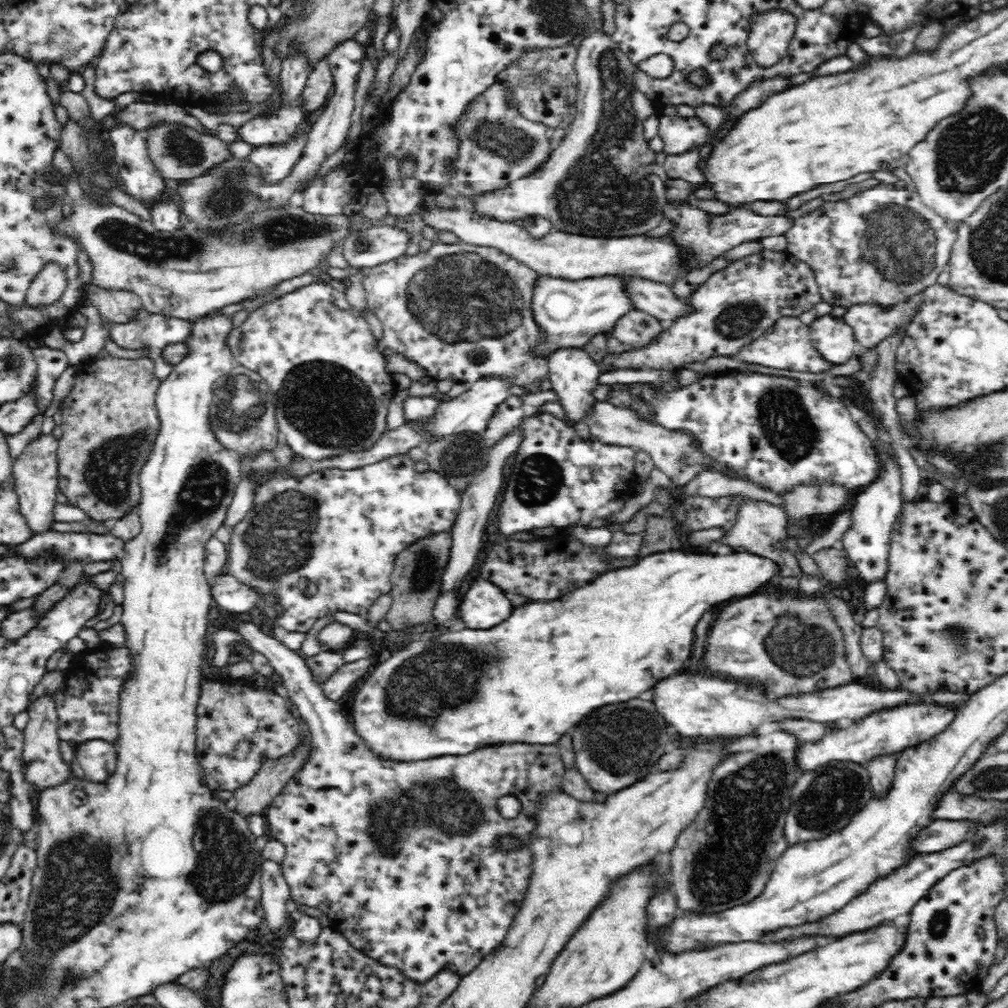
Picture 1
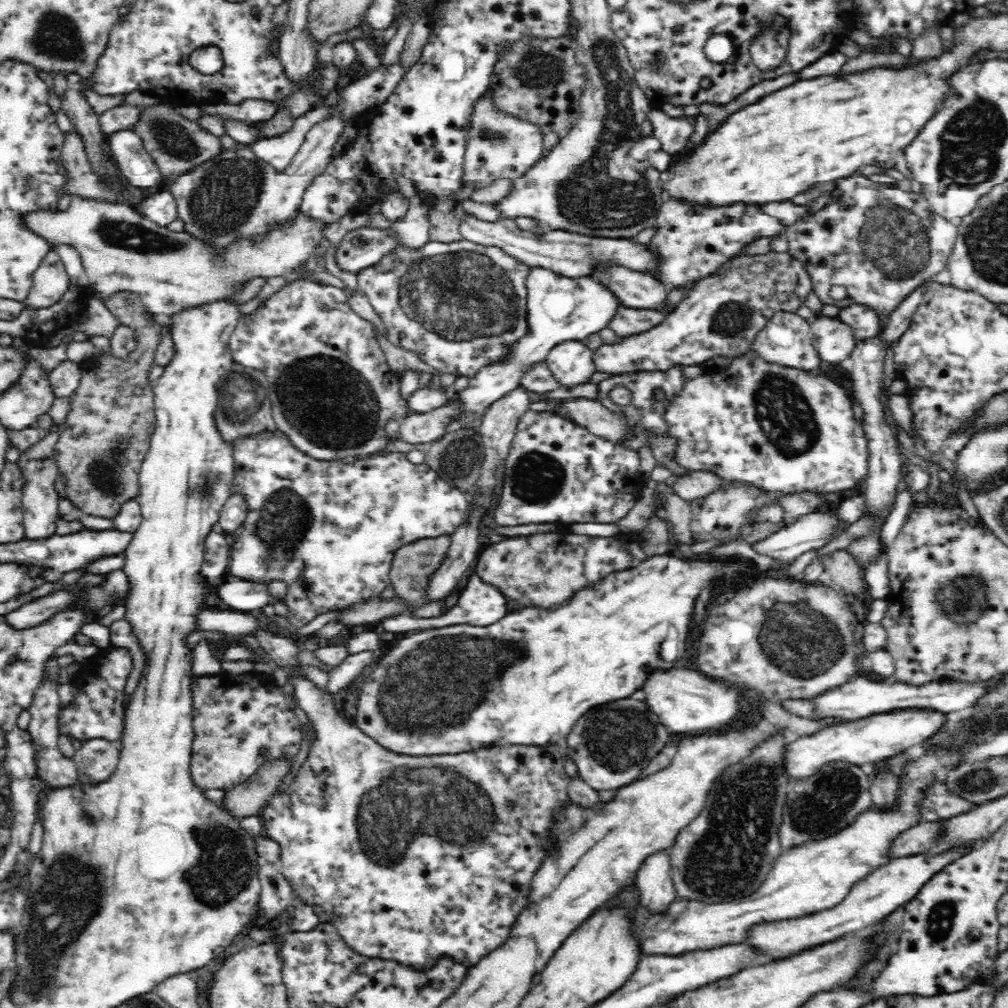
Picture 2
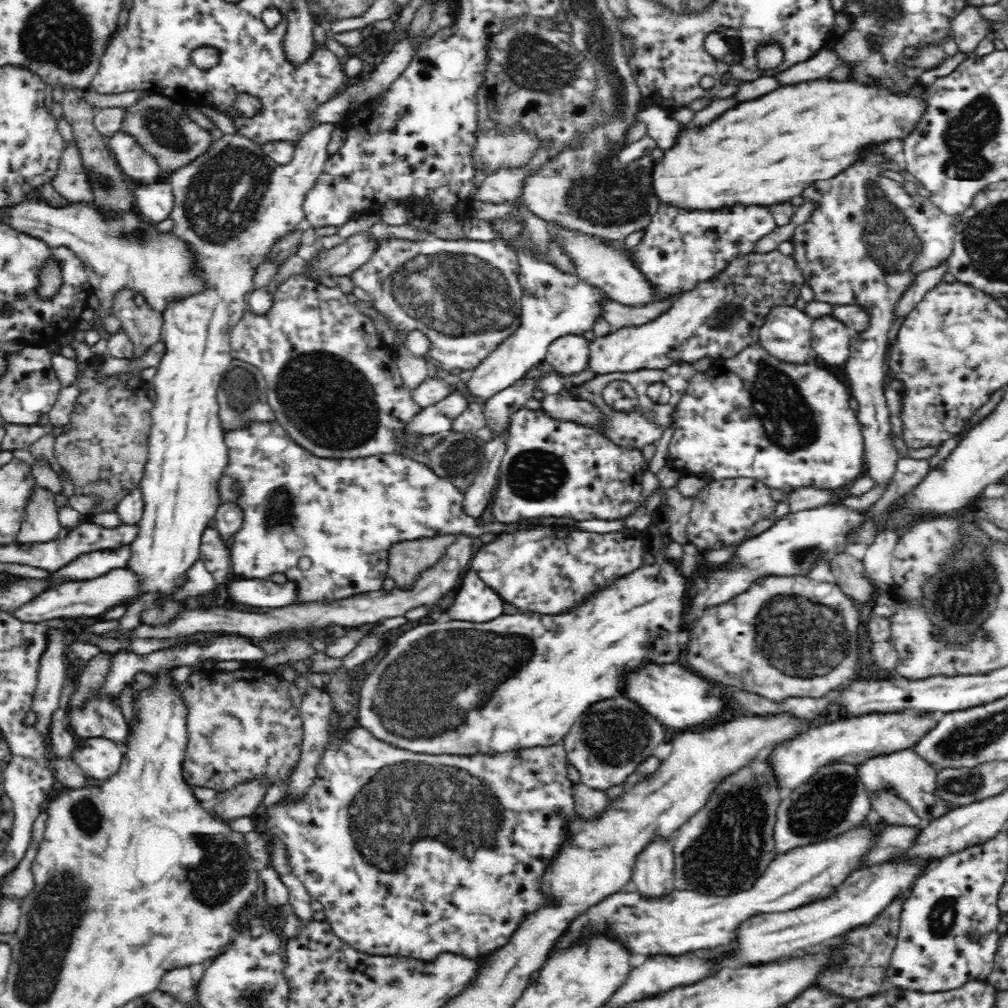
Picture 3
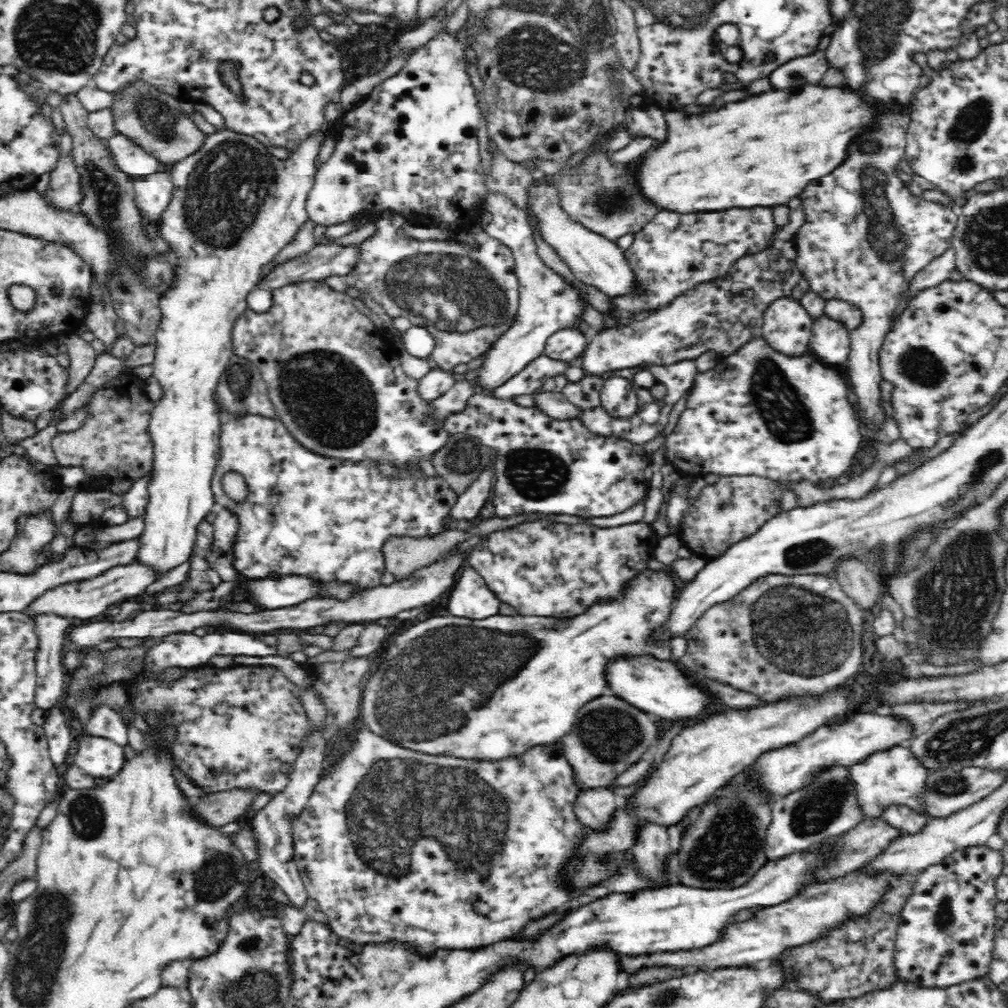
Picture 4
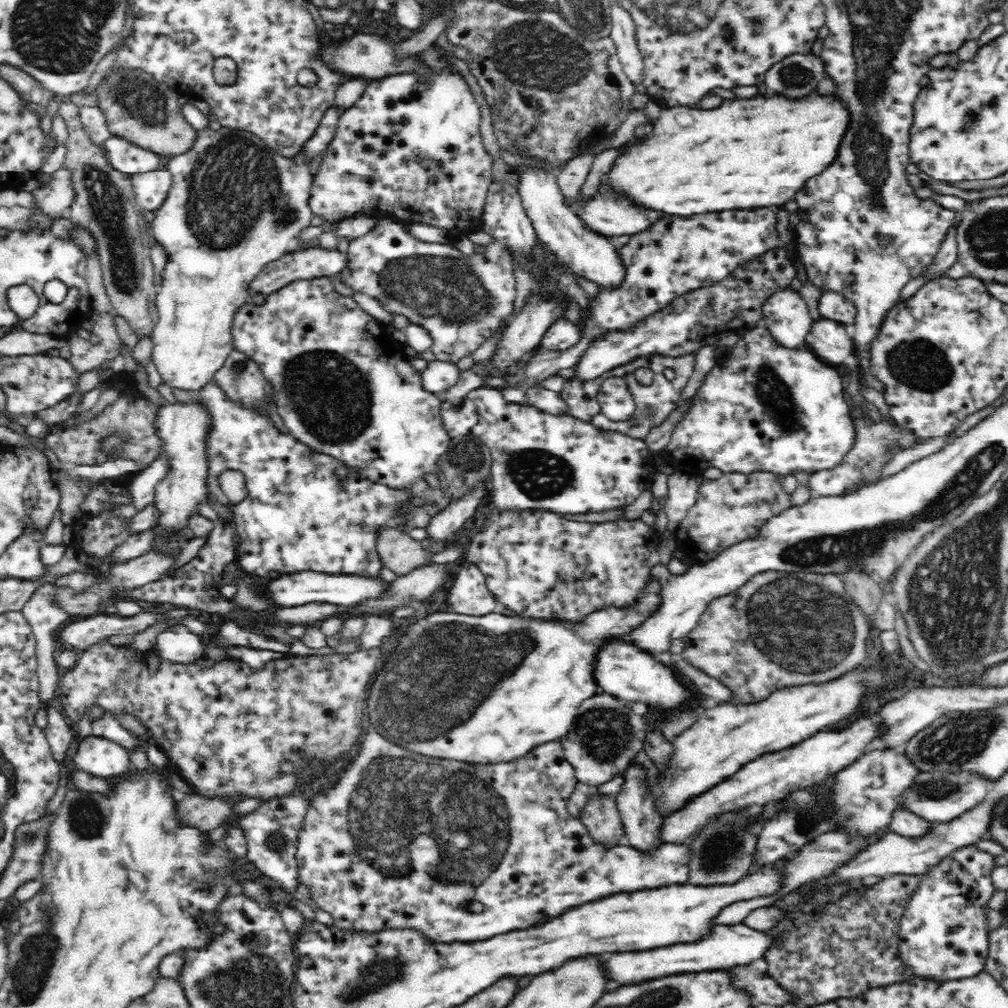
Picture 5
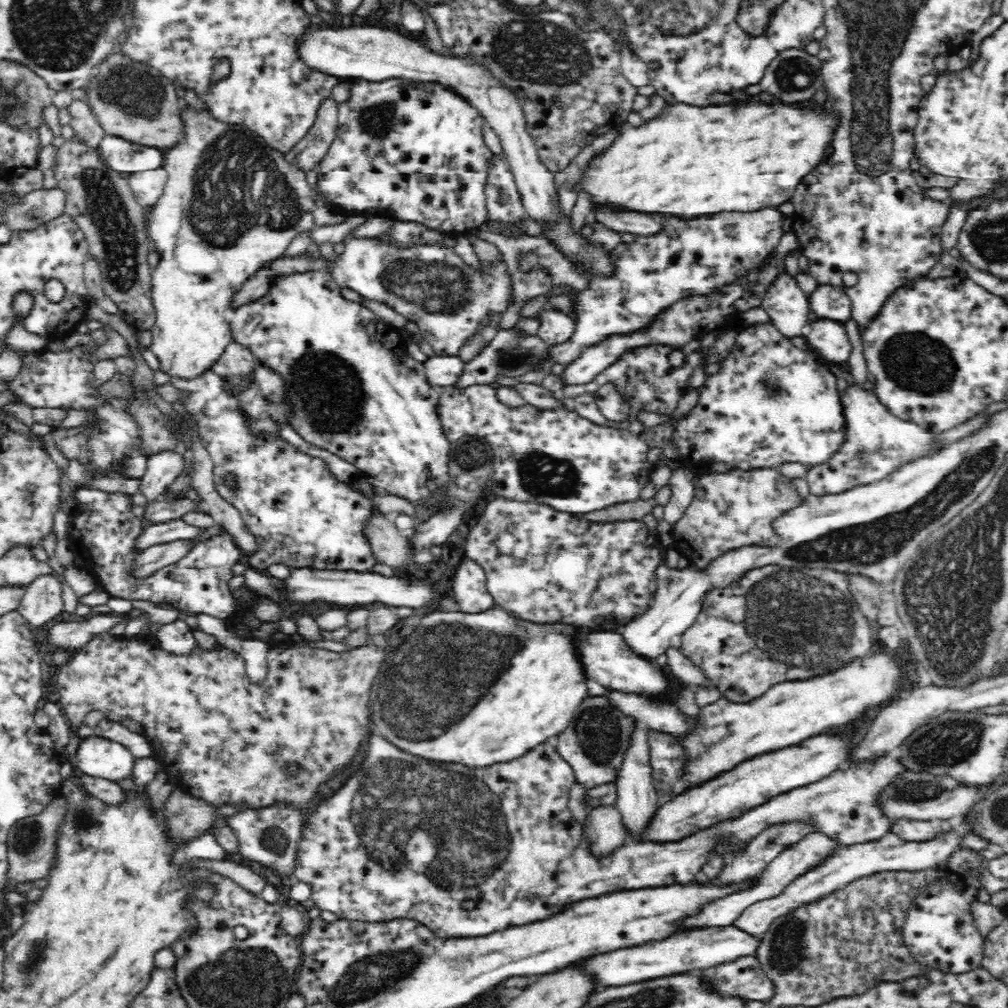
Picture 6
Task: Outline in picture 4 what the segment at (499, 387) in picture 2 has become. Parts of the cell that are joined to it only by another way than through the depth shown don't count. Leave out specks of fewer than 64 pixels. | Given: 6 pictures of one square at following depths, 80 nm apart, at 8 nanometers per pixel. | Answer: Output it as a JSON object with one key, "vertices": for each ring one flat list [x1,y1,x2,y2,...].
{"vertices":[[490,191,483,203,484,210,480,211,477,224,485,237,498,239,513,252,515,273,519,280,519,307,512,326,498,337,486,352,482,366,473,374,481,390,493,390,543,354,546,339,553,332,564,327,578,328,583,310,579,300,581,292,546,266,537,254,534,227,529,214,500,191]]}

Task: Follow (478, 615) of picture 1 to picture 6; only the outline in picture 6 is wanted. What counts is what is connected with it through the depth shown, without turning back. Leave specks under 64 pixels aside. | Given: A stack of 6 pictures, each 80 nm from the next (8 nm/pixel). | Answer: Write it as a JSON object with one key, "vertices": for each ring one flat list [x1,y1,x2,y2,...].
{"vertices":[[464,559,457,567,452,592,460,602,458,608,465,613,484,612,484,608,492,608,492,596,486,588,486,574,480,564]]}

